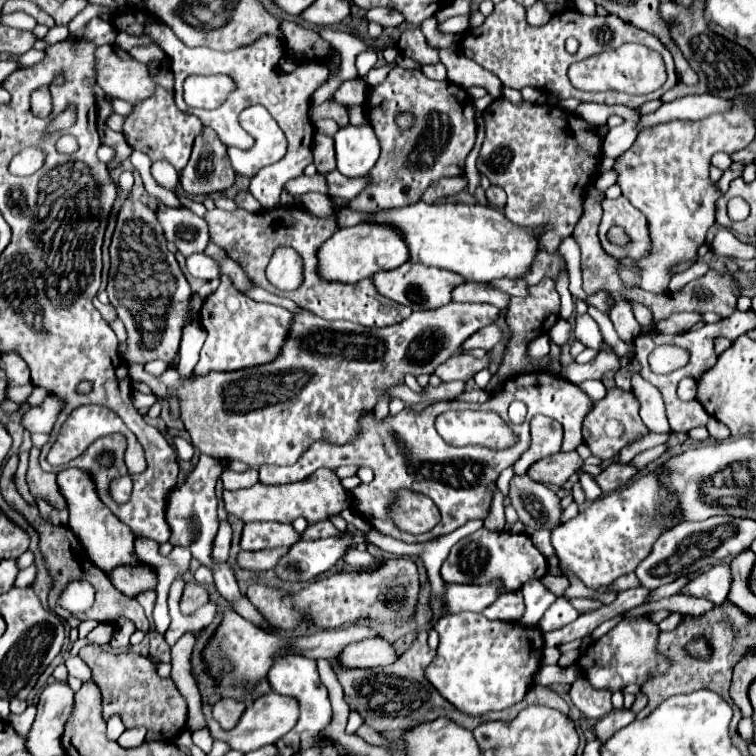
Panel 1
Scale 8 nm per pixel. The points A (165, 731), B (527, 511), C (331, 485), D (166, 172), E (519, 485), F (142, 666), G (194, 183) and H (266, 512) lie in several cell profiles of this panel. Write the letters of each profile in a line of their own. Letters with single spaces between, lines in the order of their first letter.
A F
B E
C H
D
G

